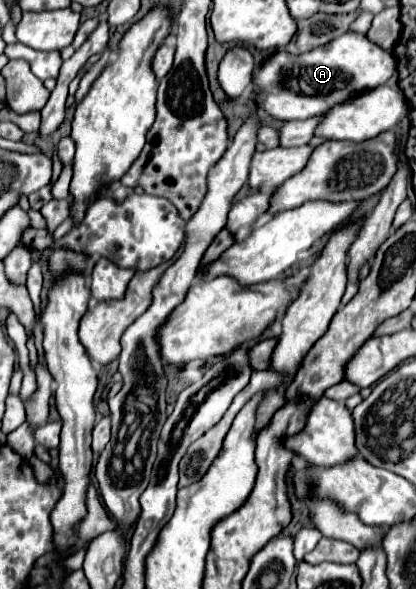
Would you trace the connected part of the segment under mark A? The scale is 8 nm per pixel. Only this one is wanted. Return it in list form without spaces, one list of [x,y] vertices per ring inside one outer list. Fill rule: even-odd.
[[[347,31],[339,39],[299,57],[291,57],[287,51],[277,51],[271,55],[253,75],[255,101],[279,121],[309,119],[323,115],[331,107],[351,97],[385,85],[395,75],[395,71],[397,61],[391,51],[371,43],[363,33]]]

